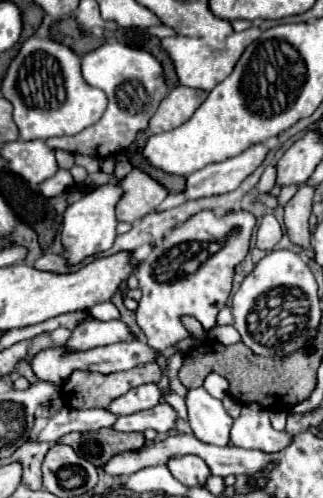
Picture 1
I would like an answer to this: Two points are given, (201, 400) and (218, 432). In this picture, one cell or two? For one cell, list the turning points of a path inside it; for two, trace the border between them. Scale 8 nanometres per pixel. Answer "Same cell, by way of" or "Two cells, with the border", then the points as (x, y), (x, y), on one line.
Same cell, by way of (217, 410)

